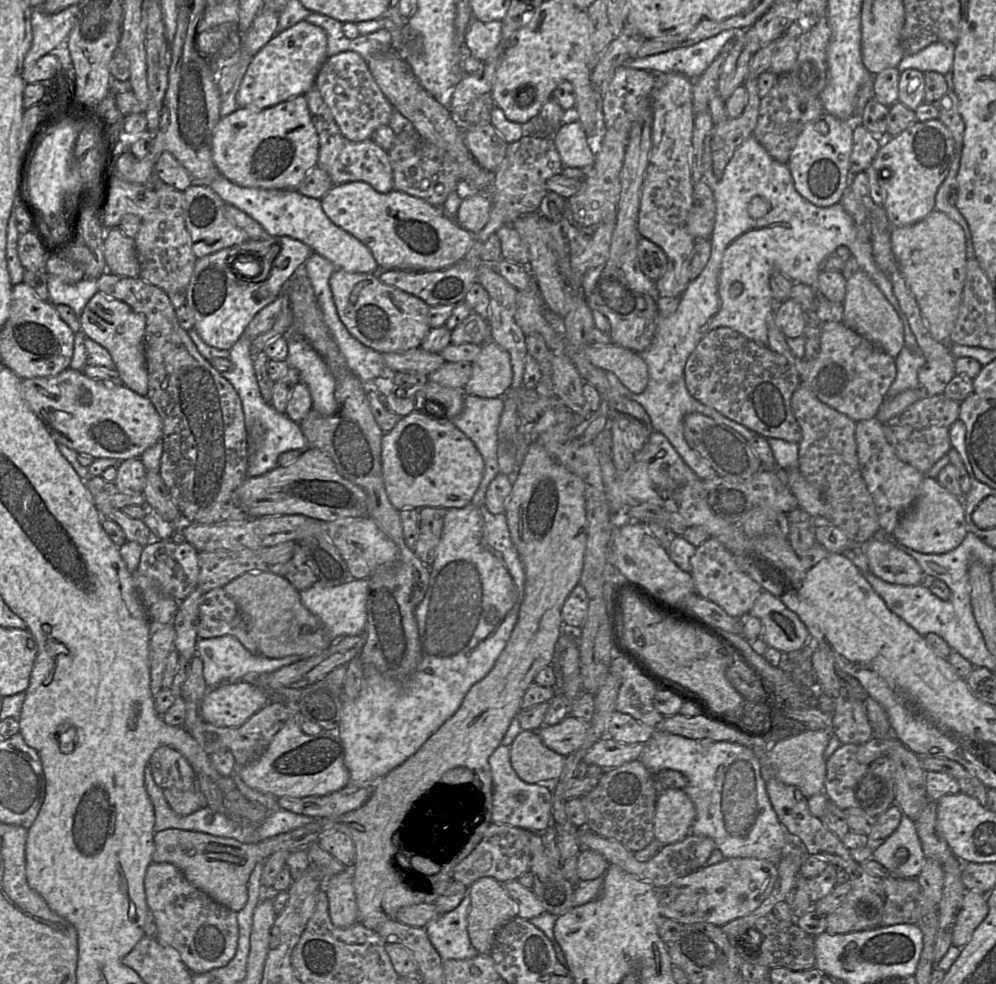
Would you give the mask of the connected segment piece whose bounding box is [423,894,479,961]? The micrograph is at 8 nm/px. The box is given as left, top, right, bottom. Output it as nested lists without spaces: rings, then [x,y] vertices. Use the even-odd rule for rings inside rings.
[[[467,894],[454,910],[439,915],[423,927],[443,961],[471,959],[479,955],[470,942],[467,930],[470,904]]]

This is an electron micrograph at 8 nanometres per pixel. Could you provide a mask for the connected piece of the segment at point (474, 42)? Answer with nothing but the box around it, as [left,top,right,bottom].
[465,19,502,62]

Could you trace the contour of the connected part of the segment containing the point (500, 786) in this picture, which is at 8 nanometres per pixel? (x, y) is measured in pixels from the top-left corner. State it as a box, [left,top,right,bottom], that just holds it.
[489,744,553,833]

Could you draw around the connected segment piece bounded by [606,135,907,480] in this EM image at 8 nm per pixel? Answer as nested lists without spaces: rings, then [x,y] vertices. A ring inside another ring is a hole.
[[[753,135],[744,140],[735,150],[725,167],[721,180],[712,189],[712,193],[716,210],[715,226],[709,238],[711,241],[710,257],[701,273],[689,282],[681,295],[676,311],[669,317],[657,318],[652,343],[645,351],[640,353],[648,367],[649,380],[647,387],[640,394],[632,393],[614,373],[606,371],[611,387],[621,396],[634,400],[644,408],[654,431],[660,432],[668,438],[684,462],[702,480],[715,478],[718,475],[709,462],[692,449],[685,440],[684,418],[686,415],[694,412],[701,413],[732,428],[747,441],[759,435],[695,399],[689,393],[685,383],[686,362],[700,340],[710,331],[719,327],[728,327],[757,344],[768,345],[767,316],[774,313],[776,307],[769,284],[773,270],[779,270],[794,283],[816,287],[822,262],[833,254],[838,246],[844,245],[849,248],[858,269],[864,270],[879,287],[901,321],[907,318],[893,293],[890,279],[877,268],[874,262],[871,242],[862,242],[858,238],[853,219],[845,211],[842,204],[838,202],[829,207],[819,207],[802,197],[794,187],[788,165],[773,159]]]

